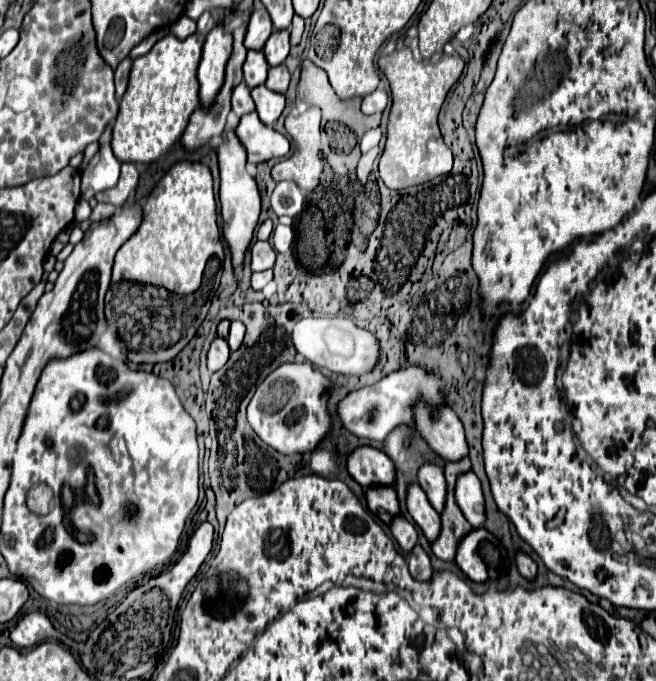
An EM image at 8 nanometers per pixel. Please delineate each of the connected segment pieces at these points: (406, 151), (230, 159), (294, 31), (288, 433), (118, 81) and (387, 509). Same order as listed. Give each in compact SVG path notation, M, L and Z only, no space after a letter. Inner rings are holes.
M411 48L397 50L389 56L379 58L379 70L391 84L391 114L387 124L387 142L379 160L379 174L387 188L401 190L417 184L425 184L435 176L449 174L453 166L453 154L443 144L437 114L449 92L459 80L465 62L459 56L443 56L437 64L425 64L413 58Z
M235 132L229 134L229 142L221 144L217 148L219 156L219 170L221 170L221 188L219 188L219 200L221 200L221 216L223 216L223 236L227 240L227 246L231 250L231 262L235 274L241 272L243 262L245 262L245 252L251 246L257 222L259 222L259 212L261 212L261 196L257 190L257 184L253 176L245 168L245 148L235 136Z
M295 14L293 16L293 24L291 24L291 44L299 44L299 40L301 40L301 34L303 34L303 26L305 26L305 20L299 16L299 14Z
M309 362L303 364L281 364L275 368L257 388L255 396L247 406L247 420L255 434L283 454L313 450L323 436L331 430L331 416L327 412L327 390L331 380L327 380ZM283 400L289 400L283 406Z
M125 58L117 70L115 70L115 88L117 88L117 100L123 98L127 90L127 80L129 80L129 70L131 70L131 58Z
M369 486L365 494L367 494L369 510L375 516L379 516L385 524L389 524L389 520L393 520L393 516L399 514L399 502L391 486L375 486L375 488Z

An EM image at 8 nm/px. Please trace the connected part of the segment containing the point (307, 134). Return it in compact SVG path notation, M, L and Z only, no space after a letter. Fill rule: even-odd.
M309 108L307 112L303 114L289 114L285 118L285 130L287 134L293 138L295 142L295 152L281 160L279 164L273 166L271 170L271 176L275 182L281 182L281 180L293 180L301 190L305 192L311 192L319 186L319 176L323 172L323 162L321 162L321 138L319 138L319 132L321 132L321 110L319 108Z

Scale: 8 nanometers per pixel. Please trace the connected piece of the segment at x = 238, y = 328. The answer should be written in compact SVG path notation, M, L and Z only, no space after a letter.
M231 322L231 332L227 336L231 352L235 352L243 344L243 338L245 338L245 326L243 326L243 322Z

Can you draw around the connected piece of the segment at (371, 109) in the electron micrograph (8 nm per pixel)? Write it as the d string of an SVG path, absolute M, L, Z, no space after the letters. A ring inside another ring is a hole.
M377 88L375 92L371 92L371 94L367 94L367 96L363 98L361 110L363 110L363 114L383 112L383 110L385 110L385 106L387 106L387 100L389 100L387 92L385 92L385 90L381 90L381 88Z

